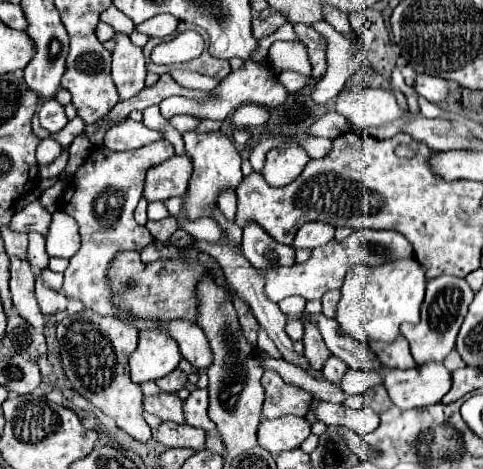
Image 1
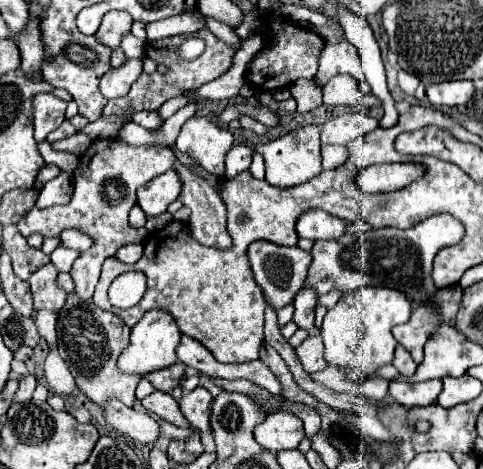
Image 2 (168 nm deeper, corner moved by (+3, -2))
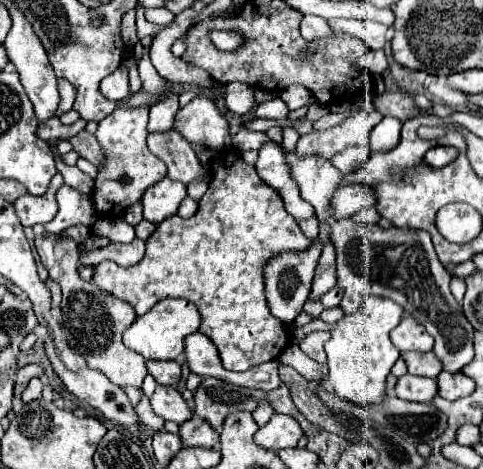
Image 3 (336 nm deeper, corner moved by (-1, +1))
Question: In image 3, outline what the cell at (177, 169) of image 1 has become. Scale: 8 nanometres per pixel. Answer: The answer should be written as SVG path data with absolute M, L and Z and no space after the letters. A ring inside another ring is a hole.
M164 177L162 181L150 185L142 195L144 219L152 221L152 223L164 221L166 217L170 217L178 211L184 197L186 197L186 185Z

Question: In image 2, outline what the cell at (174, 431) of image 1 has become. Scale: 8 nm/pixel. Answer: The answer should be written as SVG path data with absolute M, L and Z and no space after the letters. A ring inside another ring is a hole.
M110 398L102 406L102 412L106 422L114 430L126 434L140 444L152 444L158 438L158 422L154 418L150 418L146 412L136 412L116 398Z

